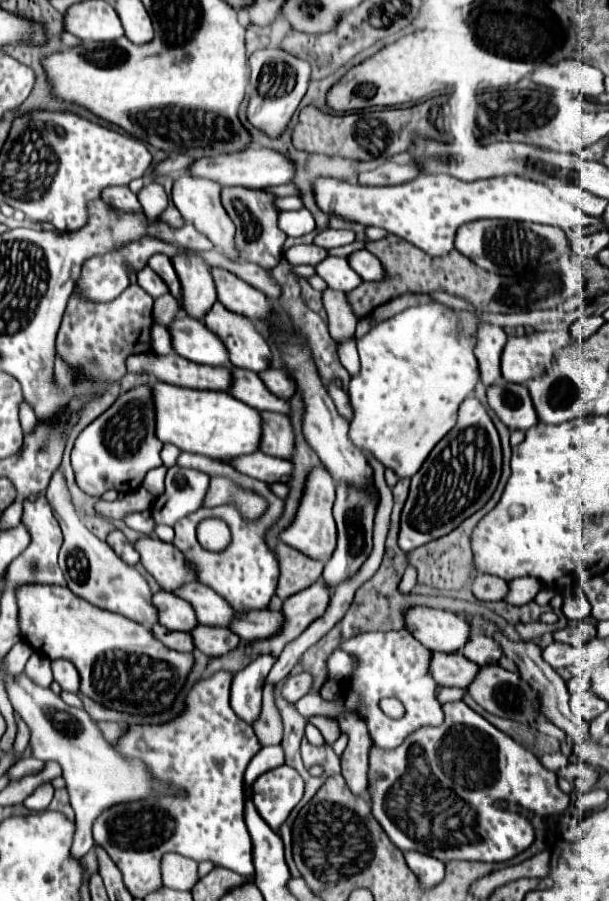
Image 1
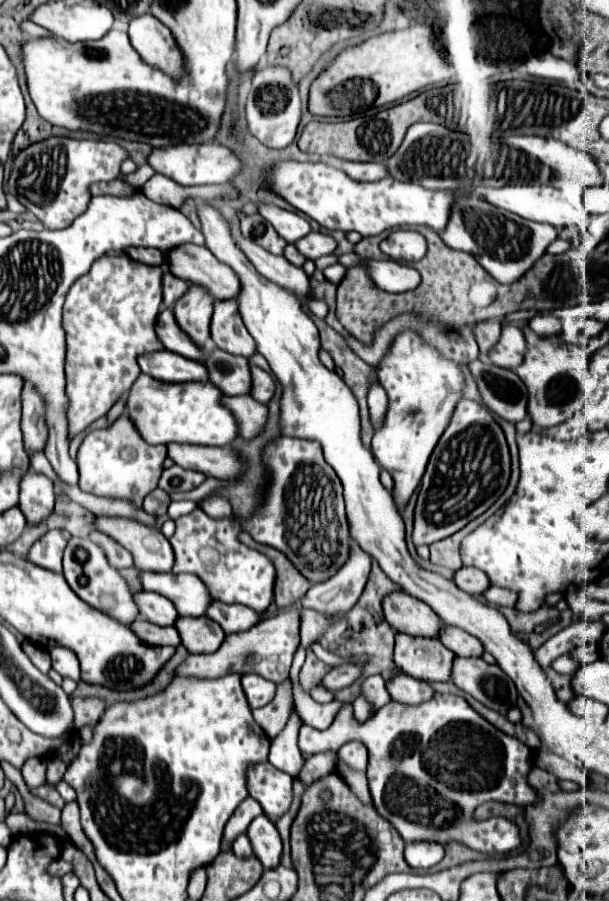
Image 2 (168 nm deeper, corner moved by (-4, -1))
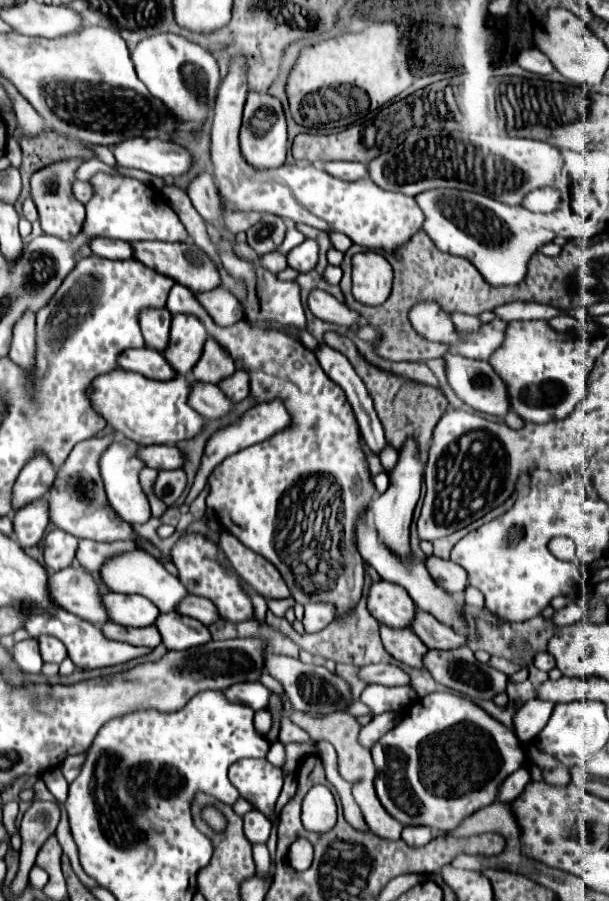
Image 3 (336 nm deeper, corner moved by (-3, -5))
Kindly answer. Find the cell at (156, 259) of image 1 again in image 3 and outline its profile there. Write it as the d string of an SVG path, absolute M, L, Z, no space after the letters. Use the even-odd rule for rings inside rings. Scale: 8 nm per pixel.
M106 237L92 239L90 249L94 255L106 257L106 259L128 259L128 257L132 257L130 245L124 241L118 241L118 239L106 239Z

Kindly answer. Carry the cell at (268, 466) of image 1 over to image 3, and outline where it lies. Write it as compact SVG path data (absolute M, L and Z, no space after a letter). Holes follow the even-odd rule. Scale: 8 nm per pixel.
M152 445L140 447L138 459L152 469L180 469L184 465L184 455L174 445Z

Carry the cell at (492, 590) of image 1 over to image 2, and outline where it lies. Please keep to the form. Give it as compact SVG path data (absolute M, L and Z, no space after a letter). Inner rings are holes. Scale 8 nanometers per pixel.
M463 567L461 571L455 573L455 585L469 595L483 595L489 589L491 581L481 569Z

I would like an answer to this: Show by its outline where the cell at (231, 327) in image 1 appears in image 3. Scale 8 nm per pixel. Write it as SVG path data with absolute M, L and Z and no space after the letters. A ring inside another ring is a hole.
M222 285L216 287L214 291L204 291L198 293L196 299L202 303L202 307L212 315L212 319L216 321L216 325L220 327L228 327L240 319L244 319L244 309L242 305L236 301L236 297L224 289Z

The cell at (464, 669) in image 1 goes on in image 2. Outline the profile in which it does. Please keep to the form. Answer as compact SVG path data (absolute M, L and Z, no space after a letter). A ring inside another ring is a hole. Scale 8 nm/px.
M397 633L393 663L423 681L451 681L455 655L439 639L413 639Z

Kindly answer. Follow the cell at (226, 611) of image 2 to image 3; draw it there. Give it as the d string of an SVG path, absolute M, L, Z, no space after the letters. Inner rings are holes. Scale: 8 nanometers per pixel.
M188 595L186 599L182 599L176 605L176 611L180 615L188 615L192 619L198 619L204 625L212 625L218 621L218 611L216 611L214 603L204 597L196 597L196 595Z

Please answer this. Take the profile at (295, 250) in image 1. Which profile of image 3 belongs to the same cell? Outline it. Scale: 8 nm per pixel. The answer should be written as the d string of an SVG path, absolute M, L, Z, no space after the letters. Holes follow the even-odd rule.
M266 253L260 257L260 267L272 271L272 273L278 273L282 269L286 269L286 257L280 255L280 253Z

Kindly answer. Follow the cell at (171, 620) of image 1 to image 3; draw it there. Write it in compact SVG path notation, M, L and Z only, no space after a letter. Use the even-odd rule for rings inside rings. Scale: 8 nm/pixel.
M106 593L102 595L102 605L108 611L108 617L124 627L148 627L154 625L156 611L154 603L140 595L124 593Z

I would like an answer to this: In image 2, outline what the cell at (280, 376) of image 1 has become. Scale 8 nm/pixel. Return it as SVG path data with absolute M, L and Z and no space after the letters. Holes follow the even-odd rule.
M251 365L253 371L253 397L261 403L269 403L271 397L275 395L275 381L267 371L263 371L257 365Z

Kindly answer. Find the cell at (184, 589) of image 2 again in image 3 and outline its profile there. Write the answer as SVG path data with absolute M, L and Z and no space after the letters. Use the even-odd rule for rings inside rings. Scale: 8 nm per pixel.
M134 549L134 551L126 551L126 553L118 553L118 555L108 557L100 567L100 577L102 577L102 583L110 591L142 595L142 597L150 599L160 609L160 613L174 611L176 603L188 595L184 591L184 585L180 583L180 579L176 579L174 575L170 575L166 571L162 559L156 559L154 555L150 555L144 549Z

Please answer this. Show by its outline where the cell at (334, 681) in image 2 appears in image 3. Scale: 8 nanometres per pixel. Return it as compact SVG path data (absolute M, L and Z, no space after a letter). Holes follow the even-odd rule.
M392 663L366 665L360 669L360 679L364 679L366 683L380 683L380 685L388 685L388 687L410 683L410 675Z

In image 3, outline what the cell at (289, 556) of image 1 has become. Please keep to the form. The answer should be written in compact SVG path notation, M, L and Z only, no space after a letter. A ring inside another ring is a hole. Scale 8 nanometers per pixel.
M220 533L220 549L232 563L234 571L262 597L266 599L284 599L290 597L290 591L272 563L262 555L244 547L232 533Z

